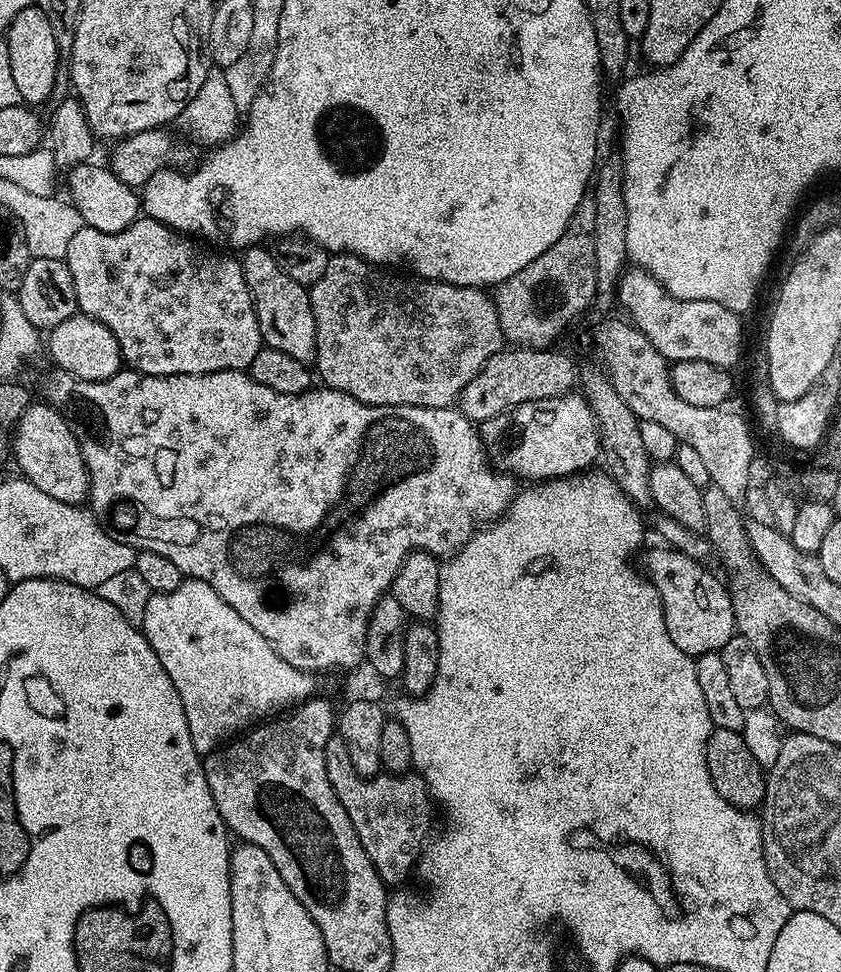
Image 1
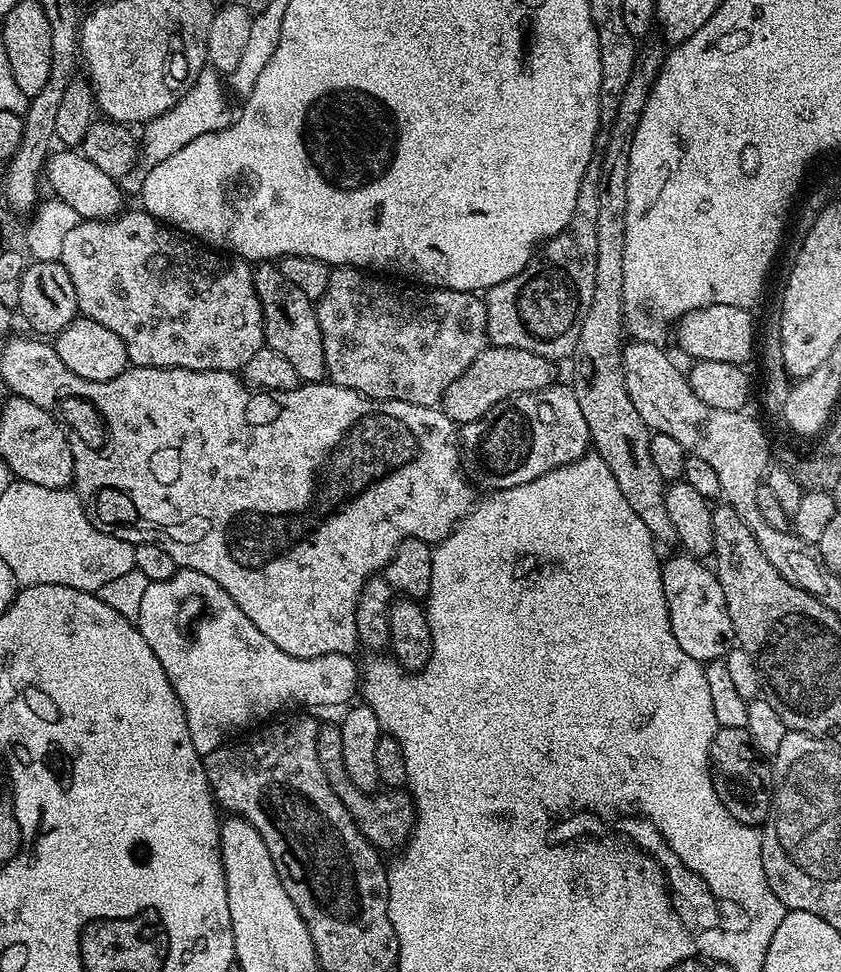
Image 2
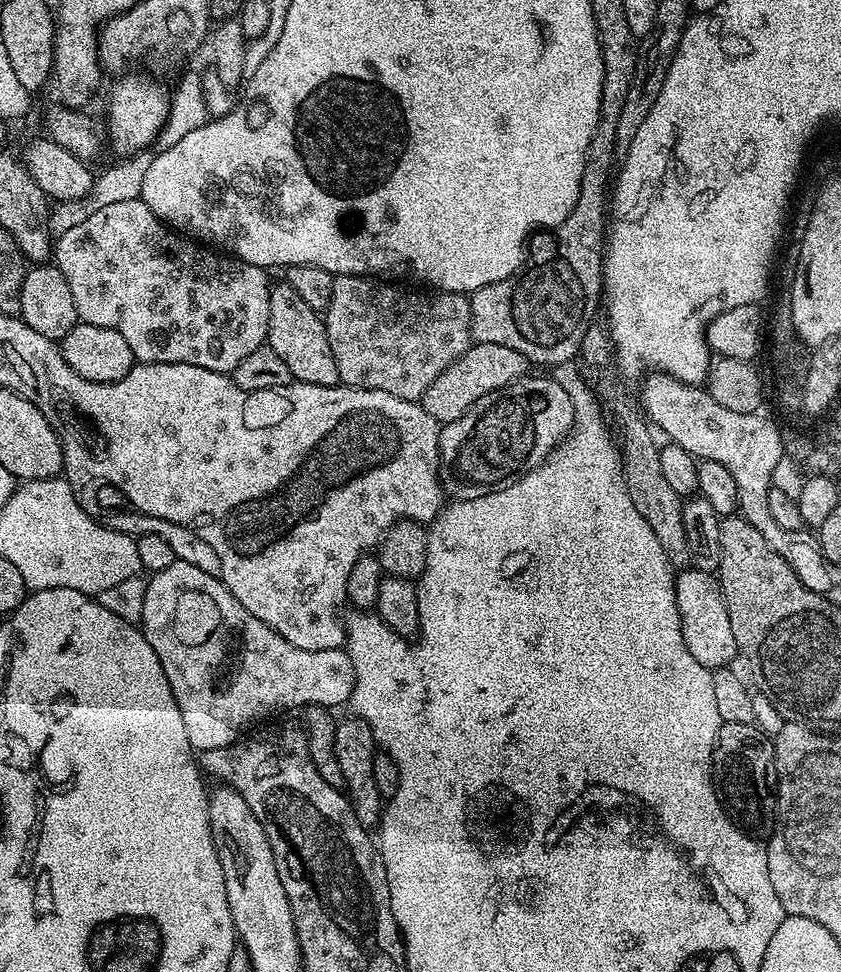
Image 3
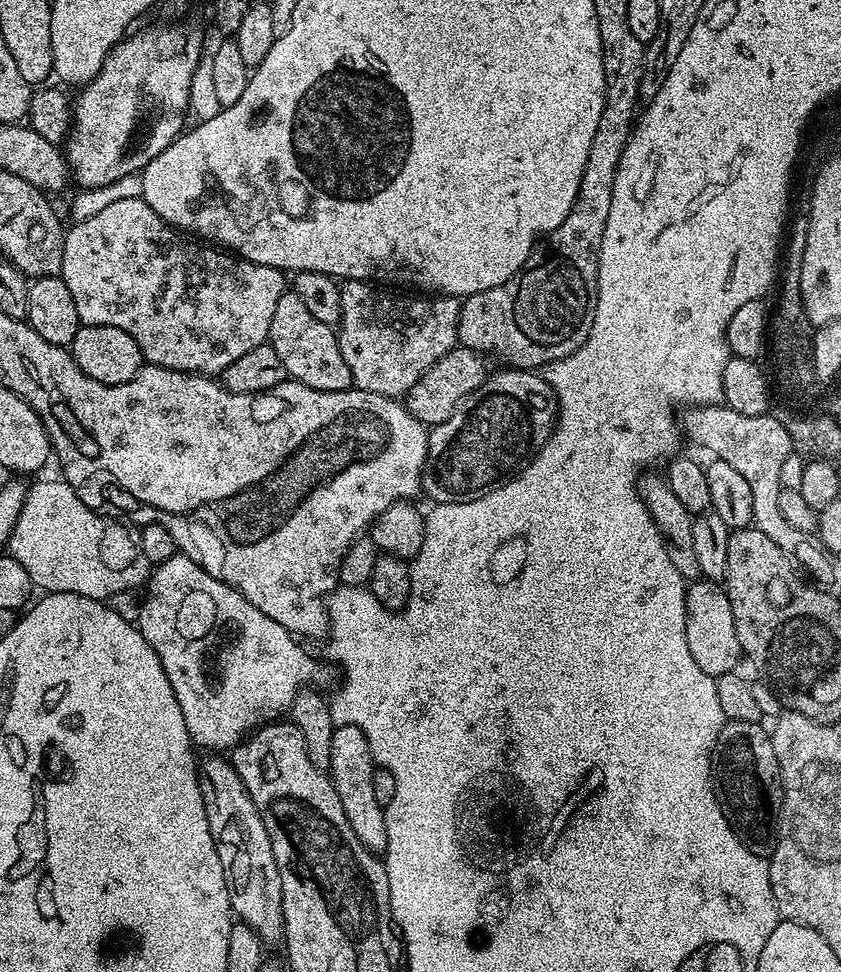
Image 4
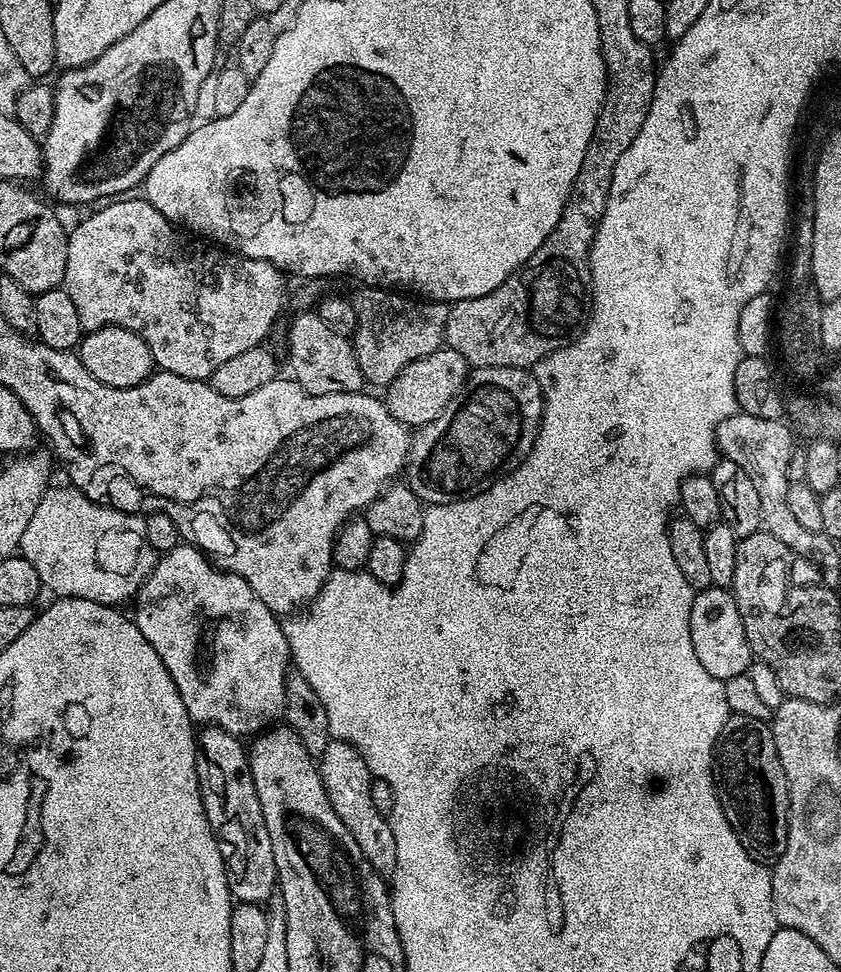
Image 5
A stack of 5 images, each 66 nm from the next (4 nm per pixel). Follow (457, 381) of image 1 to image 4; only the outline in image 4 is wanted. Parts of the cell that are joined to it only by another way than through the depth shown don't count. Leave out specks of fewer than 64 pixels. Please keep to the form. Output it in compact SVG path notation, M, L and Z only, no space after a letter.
M367 280L343 281L340 297L342 314L336 334L338 346L350 368L353 385L363 392L393 398L407 397L414 382L418 382L438 358L457 347L461 306L457 297L405 294Z

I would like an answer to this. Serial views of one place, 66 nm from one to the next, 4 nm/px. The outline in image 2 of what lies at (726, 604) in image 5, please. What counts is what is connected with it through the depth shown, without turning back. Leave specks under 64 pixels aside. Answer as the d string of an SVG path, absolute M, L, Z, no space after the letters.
M679 554L663 561L662 588L666 590L666 606L670 614L670 630L674 630L674 638L678 638L678 646L690 654L690 658L707 662L727 657L727 652L734 648L736 635L730 622L730 610L726 610L726 594L722 594L722 586L718 582L715 571L708 568L695 556Z

